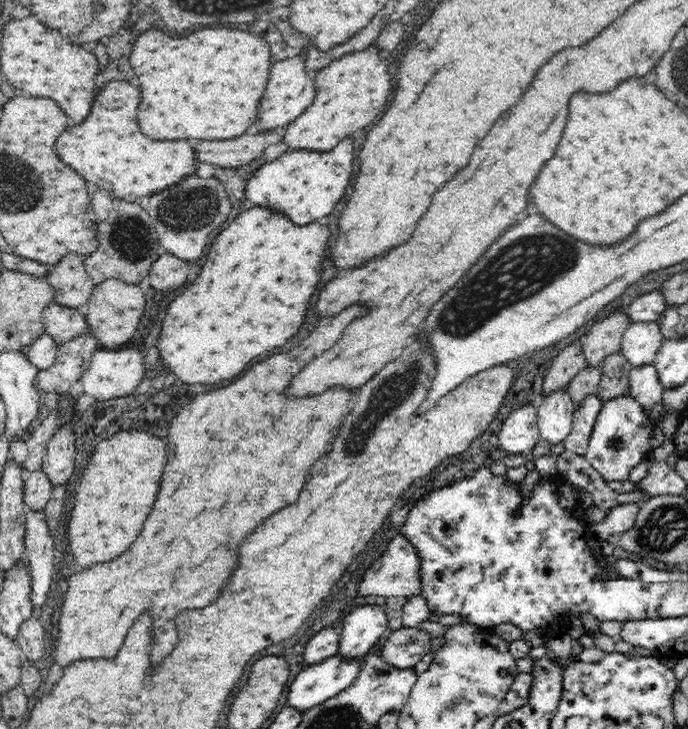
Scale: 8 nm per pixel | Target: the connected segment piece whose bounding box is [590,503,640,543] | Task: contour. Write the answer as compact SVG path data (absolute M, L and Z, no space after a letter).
M620 504L618 506L614 506L609 511L607 511L606 518L600 524L590 524L591 532L593 533L593 537L597 543L601 543L606 541L606 538L610 536L610 534L621 534L630 530L634 526L634 522L636 520L636 516L639 512L640 504Z

